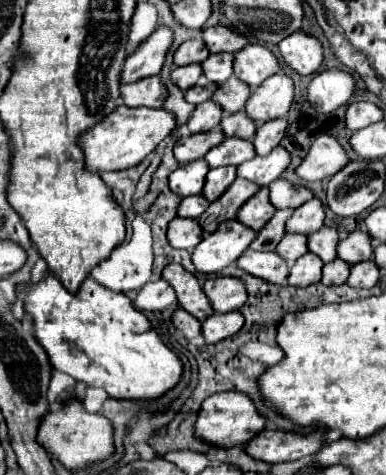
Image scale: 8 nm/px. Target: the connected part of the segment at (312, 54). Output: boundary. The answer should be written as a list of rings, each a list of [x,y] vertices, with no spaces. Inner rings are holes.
[[[295,32],[283,38],[283,42],[279,42],[279,50],[285,64],[297,74],[315,74],[323,64],[321,42],[305,32]]]

